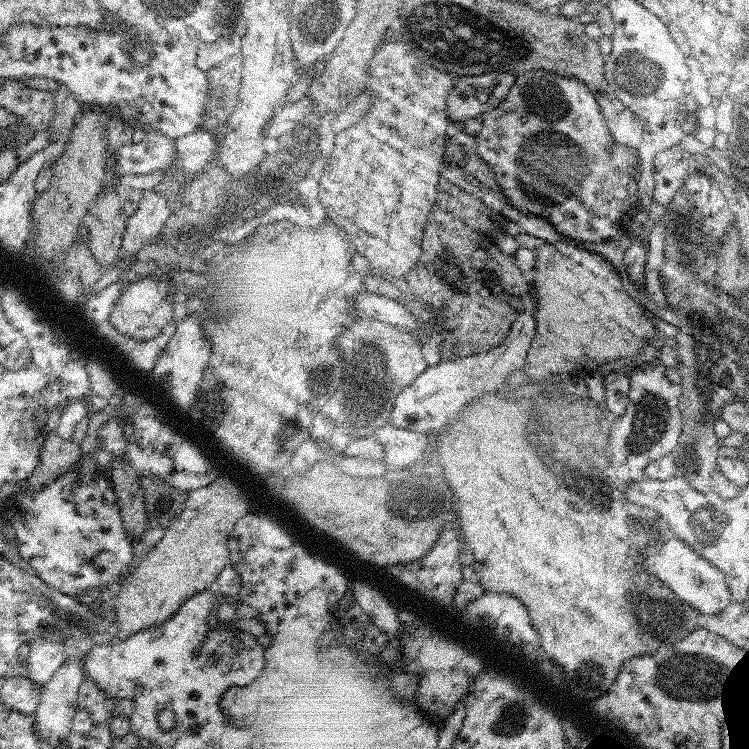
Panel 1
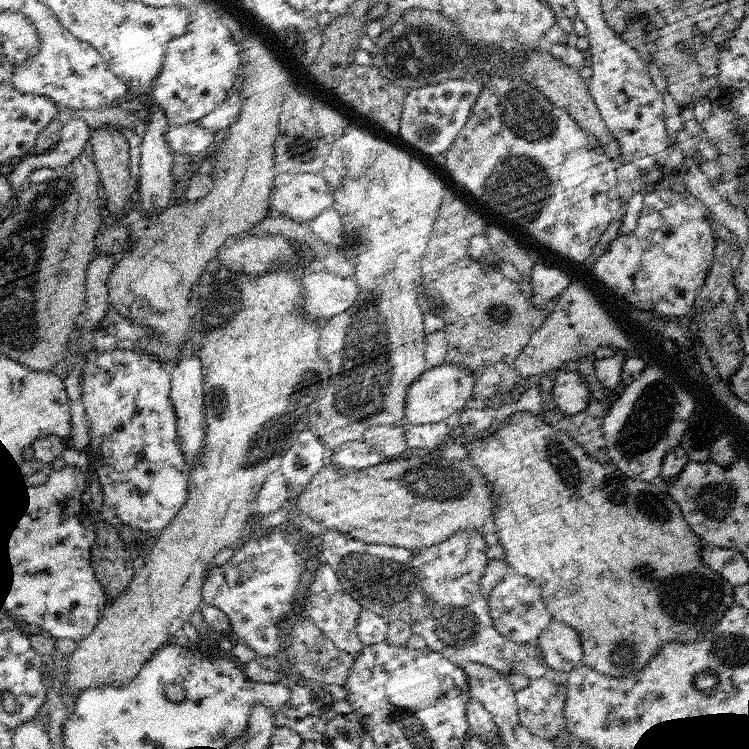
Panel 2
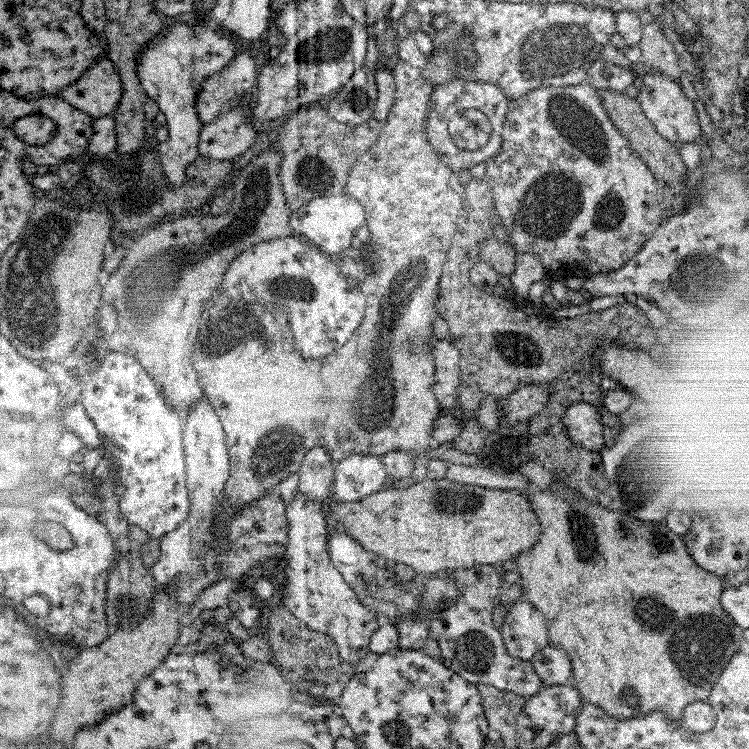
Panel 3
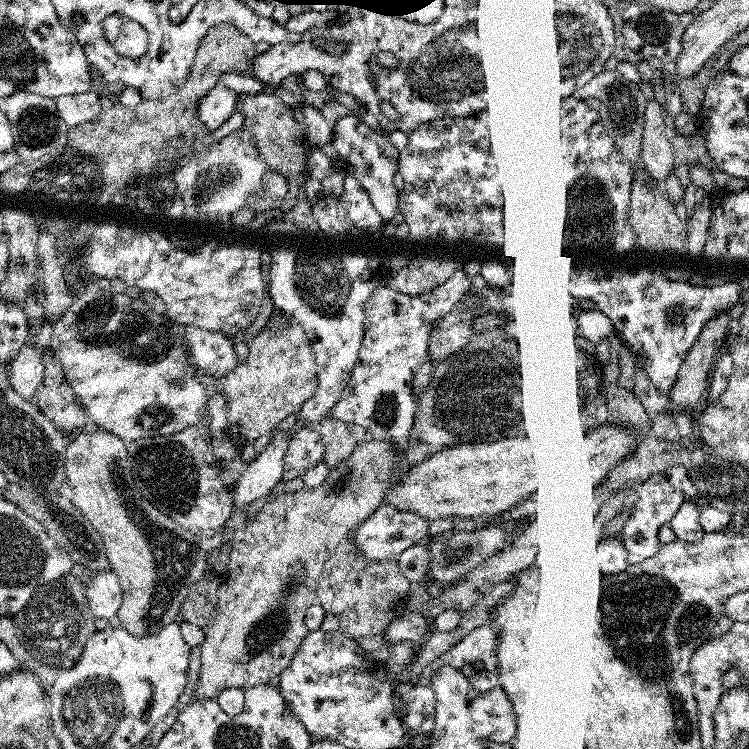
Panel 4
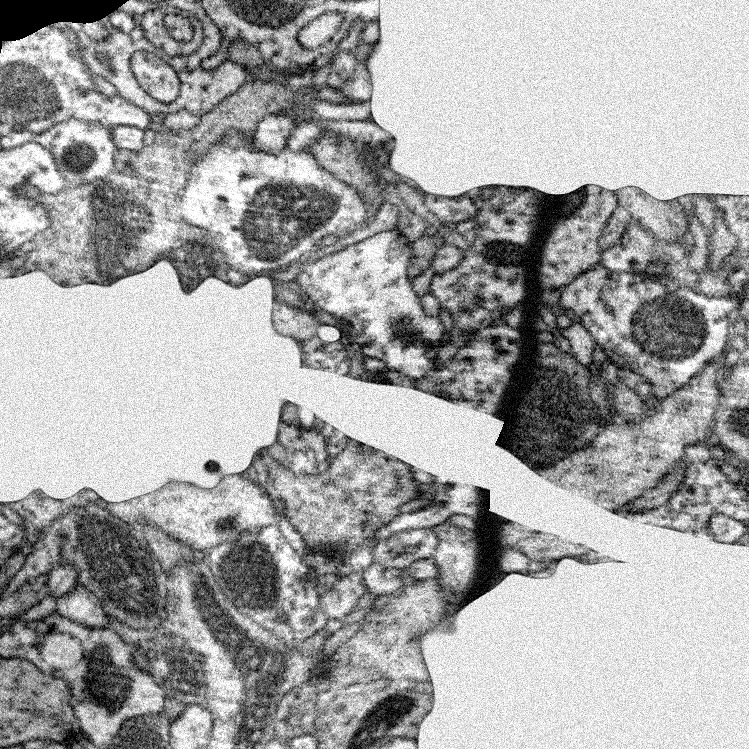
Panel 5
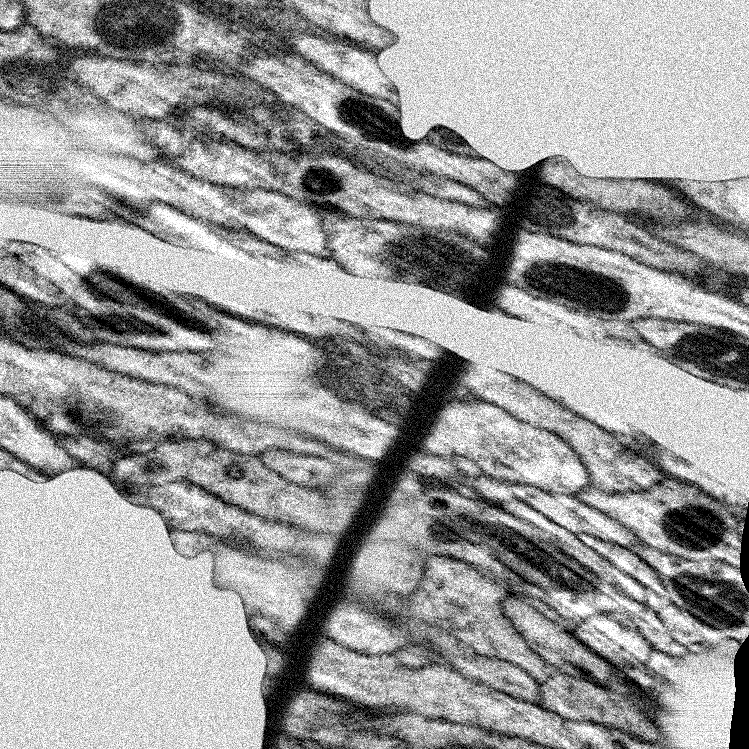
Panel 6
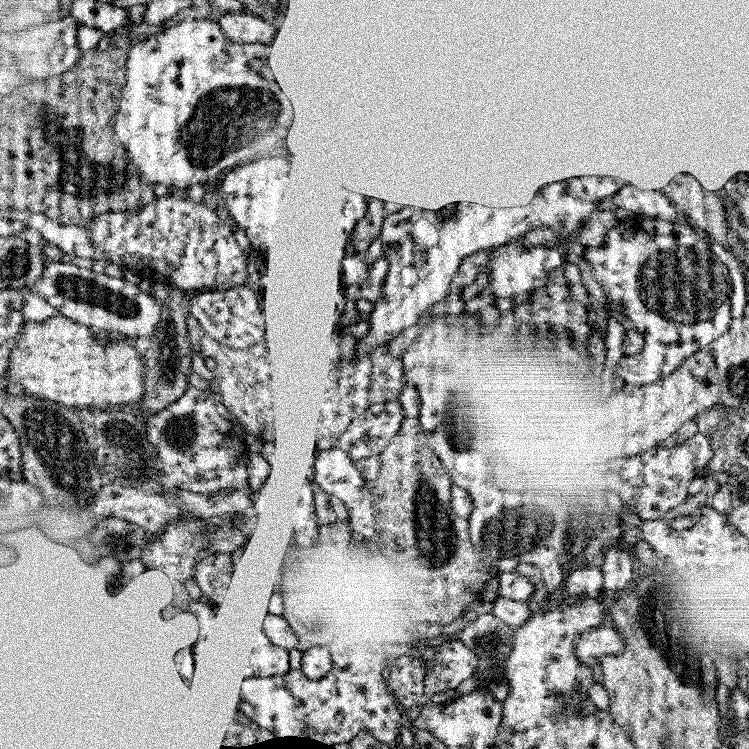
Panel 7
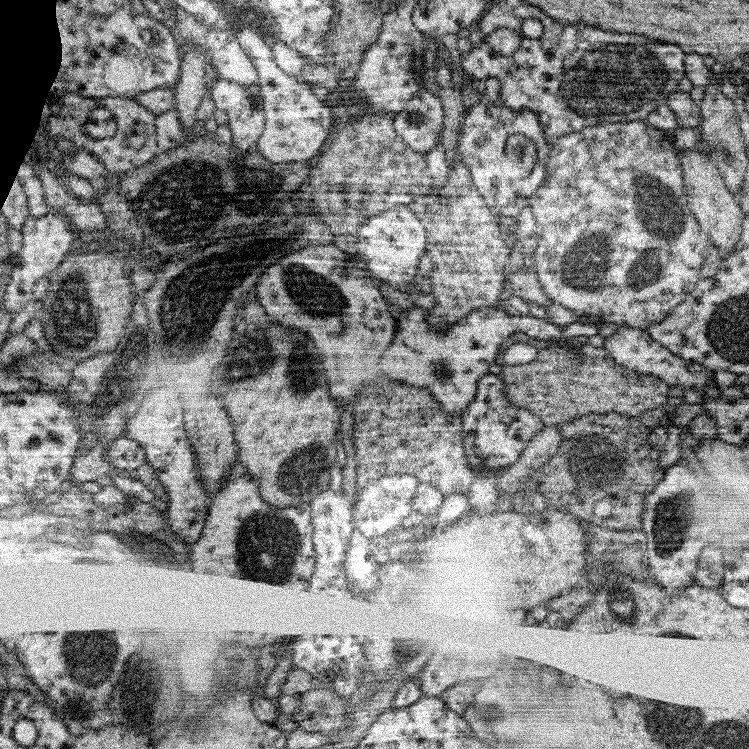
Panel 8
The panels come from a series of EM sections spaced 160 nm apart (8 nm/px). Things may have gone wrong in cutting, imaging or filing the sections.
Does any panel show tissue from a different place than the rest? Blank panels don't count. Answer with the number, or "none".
6

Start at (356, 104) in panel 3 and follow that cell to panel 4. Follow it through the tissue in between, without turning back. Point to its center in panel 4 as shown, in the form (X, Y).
(311, 121)

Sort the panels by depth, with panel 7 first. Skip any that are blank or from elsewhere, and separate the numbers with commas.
7, 5, 4, 8, 3, 2, 1

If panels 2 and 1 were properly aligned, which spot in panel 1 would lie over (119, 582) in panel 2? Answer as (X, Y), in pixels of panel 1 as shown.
(145, 547)

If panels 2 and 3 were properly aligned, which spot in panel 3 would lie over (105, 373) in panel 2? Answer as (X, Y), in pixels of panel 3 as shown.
(119, 382)

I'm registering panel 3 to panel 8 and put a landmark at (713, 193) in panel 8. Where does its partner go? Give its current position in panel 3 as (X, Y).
(661, 147)

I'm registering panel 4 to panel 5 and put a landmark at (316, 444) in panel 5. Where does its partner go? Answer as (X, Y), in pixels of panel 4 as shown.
(238, 336)

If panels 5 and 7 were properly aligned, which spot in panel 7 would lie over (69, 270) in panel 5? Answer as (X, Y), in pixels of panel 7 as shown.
(7, 181)

